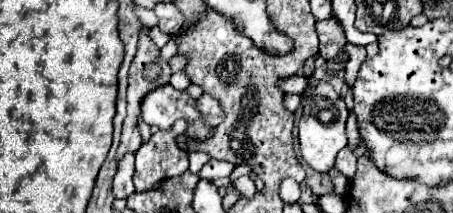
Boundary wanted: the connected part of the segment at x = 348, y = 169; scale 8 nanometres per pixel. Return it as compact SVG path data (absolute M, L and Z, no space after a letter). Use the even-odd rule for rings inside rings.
M344 147L344 149L338 153L334 167L336 167L340 173L344 173L346 179L352 179L352 177L354 177L354 171L356 171L356 155L354 155L348 147Z

